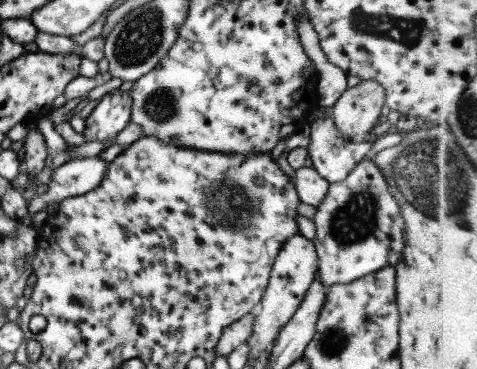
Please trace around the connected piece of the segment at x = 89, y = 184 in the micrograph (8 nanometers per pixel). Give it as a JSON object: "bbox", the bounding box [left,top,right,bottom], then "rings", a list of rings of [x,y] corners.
{"bbox":[20,156,109,228],"rings":[[[99,156],[74,158],[60,165],[52,175],[47,192],[34,197],[27,204],[26,214],[20,223],[33,228],[31,217],[37,211],[44,210],[48,203],[60,203],[68,197],[82,196],[98,188],[104,178],[109,162]]]}

